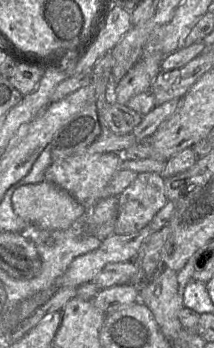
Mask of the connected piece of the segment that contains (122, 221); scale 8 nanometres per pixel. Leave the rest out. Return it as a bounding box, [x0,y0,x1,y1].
[114,173,167,235]

